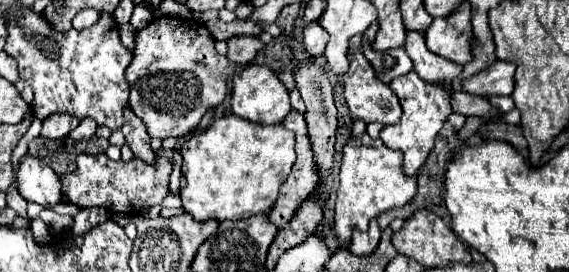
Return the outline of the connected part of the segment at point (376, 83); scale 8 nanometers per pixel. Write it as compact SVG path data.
M361 35L351 39L351 53L349 53L349 71L343 75L343 85L345 85L345 103L351 111L353 119L363 119L365 123L371 121L379 121L383 125L393 125L395 121L399 121L401 117L401 105L397 95L393 93L393 89L389 85L385 85L375 69L371 67L371 63L365 59L363 55L363 47L361 47Z

